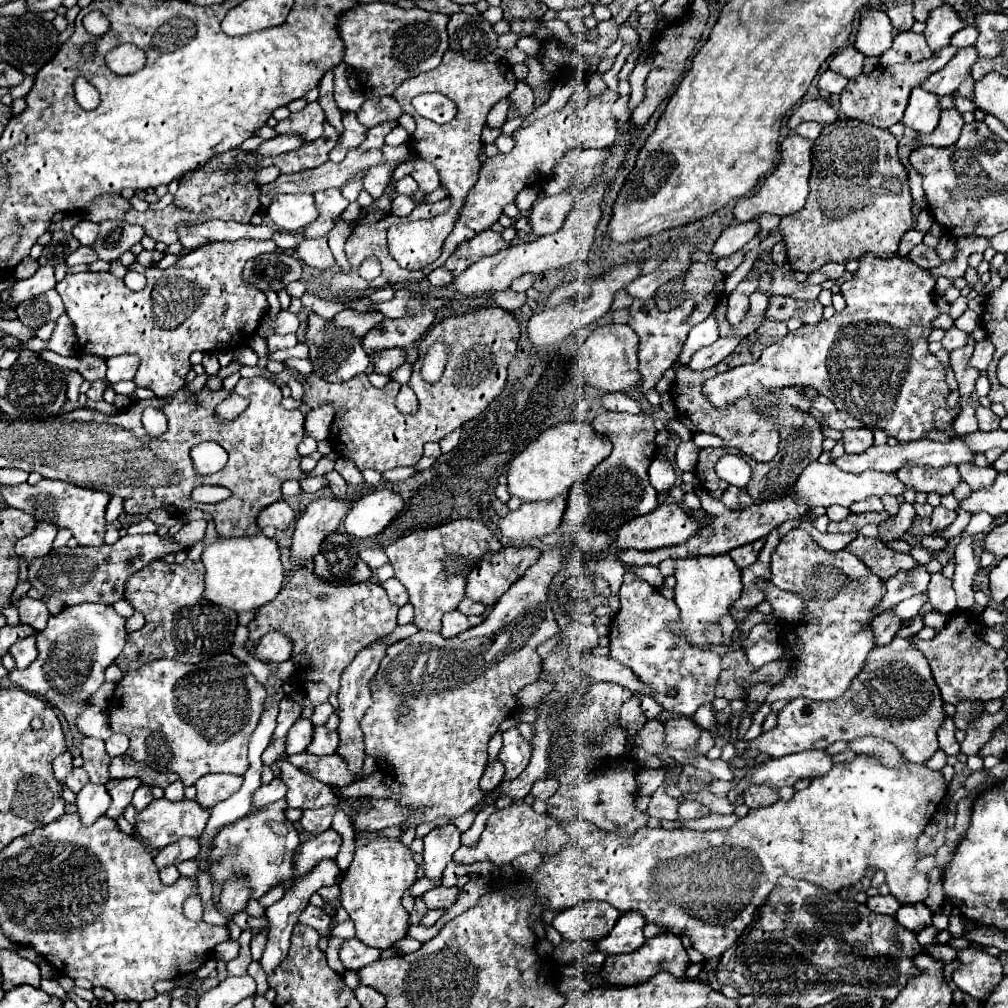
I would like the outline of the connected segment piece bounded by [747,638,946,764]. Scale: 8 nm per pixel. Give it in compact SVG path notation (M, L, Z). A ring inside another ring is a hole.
M894 638L888 646L874 648L868 654L860 676L852 680L852 686L842 698L830 702L810 702L808 698L790 700L778 714L776 728L747 741L747 749L766 752L770 758L782 758L814 748L824 750L838 740L850 742L860 736L876 736L892 742L906 760L922 764L938 750L936 730L946 718L942 706L940 690L924 654L906 638Z

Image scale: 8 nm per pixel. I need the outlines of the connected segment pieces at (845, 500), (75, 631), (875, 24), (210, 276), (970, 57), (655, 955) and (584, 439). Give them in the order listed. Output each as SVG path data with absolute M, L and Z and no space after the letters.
M812 462L808 464L800 478L794 482L794 486L790 488L790 496L796 496L796 500L800 500L802 504L806 504L808 508L816 508L816 506L844 506L850 508L852 502L858 500L866 500L868 496L884 496L884 494L898 496L903 494L905 486L894 476L888 472L874 472L874 470L866 470L862 474L848 474L840 468L836 468L834 464L820 464L820 462Z
M78 604L78 606L70 606L64 608L58 616L50 616L48 626L36 634L36 644L38 644L38 658L24 670L14 670L10 672L10 680L18 686L22 686L28 692L34 692L36 696L44 698L48 704L56 706L72 732L80 734L78 726L76 726L76 718L90 706L90 696L96 694L96 690L104 684L104 670L116 660L116 656L122 652L124 644L126 644L126 618L118 616L116 610L112 606L104 606L104 604Z
M866 10L860 16L860 28L854 46L864 56L880 56L892 46L892 24L882 10Z
M240 240L240 242L212 242L202 248L196 248L184 254L174 266L162 270L158 266L144 268L134 262L130 269L146 276L146 288L132 292L126 288L122 278L116 278L112 272L84 272L84 274L66 274L62 282L56 284L74 332L78 338L80 352L94 354L100 358L110 358L118 354L136 354L140 356L140 368L136 372L134 384L140 388L150 388L158 398L176 394L184 384L184 376L190 372L192 364L188 356L196 350L216 352L230 350L234 346L248 346L248 340L256 334L260 320L268 312L266 296L260 290L248 288L242 282L242 268L248 258L254 258L264 252L276 252L272 240Z
M960 48L956 52L956 56L938 72L934 72L932 76L928 76L924 80L924 88L938 94L938 96L946 96L946 94L954 94L958 90L958 86L968 78L968 74L972 72L972 64L976 62L976 48Z
M664 932L664 934L658 934L658 936L650 938L650 940L646 940L644 946L640 946L632 954L608 956L604 966L602 966L602 978L608 980L610 984L620 984L620 986L632 986L632 984L646 982L648 978L656 976L658 972L668 972L668 974L672 974L676 978L682 978L688 964L690 964L690 960L688 960L688 954L686 954L686 950L682 946L680 936Z
M574 420L544 430L520 456L510 462L508 494L518 496L522 502L550 502L556 496L568 498L572 484L586 480L588 474L612 452L608 438L594 434L586 422Z

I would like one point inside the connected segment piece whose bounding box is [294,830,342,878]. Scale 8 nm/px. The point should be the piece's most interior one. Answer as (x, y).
(324, 847)

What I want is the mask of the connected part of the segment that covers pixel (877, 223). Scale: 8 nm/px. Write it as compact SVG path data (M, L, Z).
M840 118L834 124L826 126L822 130L822 134L814 140L812 146L812 174L810 174L810 194L806 198L806 204L800 212L792 214L792 216L784 216L780 222L780 230L786 242L786 256L790 260L792 270L796 272L804 272L804 274L812 274L816 268L822 268L828 262L838 262L838 264L846 264L848 260L860 260L860 256L864 254L874 254L880 258L888 258L894 256L898 250L898 242L900 238L912 228L912 196L910 196L910 188L908 188L908 174L906 168L902 166L900 158L898 158L898 140L888 132L888 130L880 130L874 126L868 126L864 122L858 120L848 120L848 118Z

